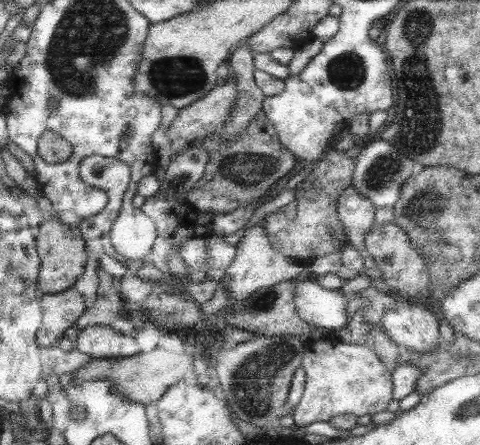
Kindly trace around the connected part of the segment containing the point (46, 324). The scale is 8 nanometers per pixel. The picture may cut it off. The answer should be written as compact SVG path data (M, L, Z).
M73 287L57 294L41 294L39 307L41 326L35 336L39 348L56 344L86 308L83 297Z

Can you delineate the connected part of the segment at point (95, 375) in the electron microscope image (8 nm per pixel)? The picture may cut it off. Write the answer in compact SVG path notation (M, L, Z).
M155 348L147 354L134 354L130 357L116 359L91 359L87 364L75 368L71 372L71 381L75 385L95 380L105 380L111 383L115 391L119 391L125 399L138 402L143 406L155 403L170 386L181 382L187 372L193 368L193 358L189 354L173 354L163 348Z

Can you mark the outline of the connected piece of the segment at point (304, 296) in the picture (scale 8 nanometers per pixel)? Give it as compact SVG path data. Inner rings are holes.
M312 278L295 286L293 307L299 319L329 332L343 328L348 320L343 296L342 290L325 290Z

